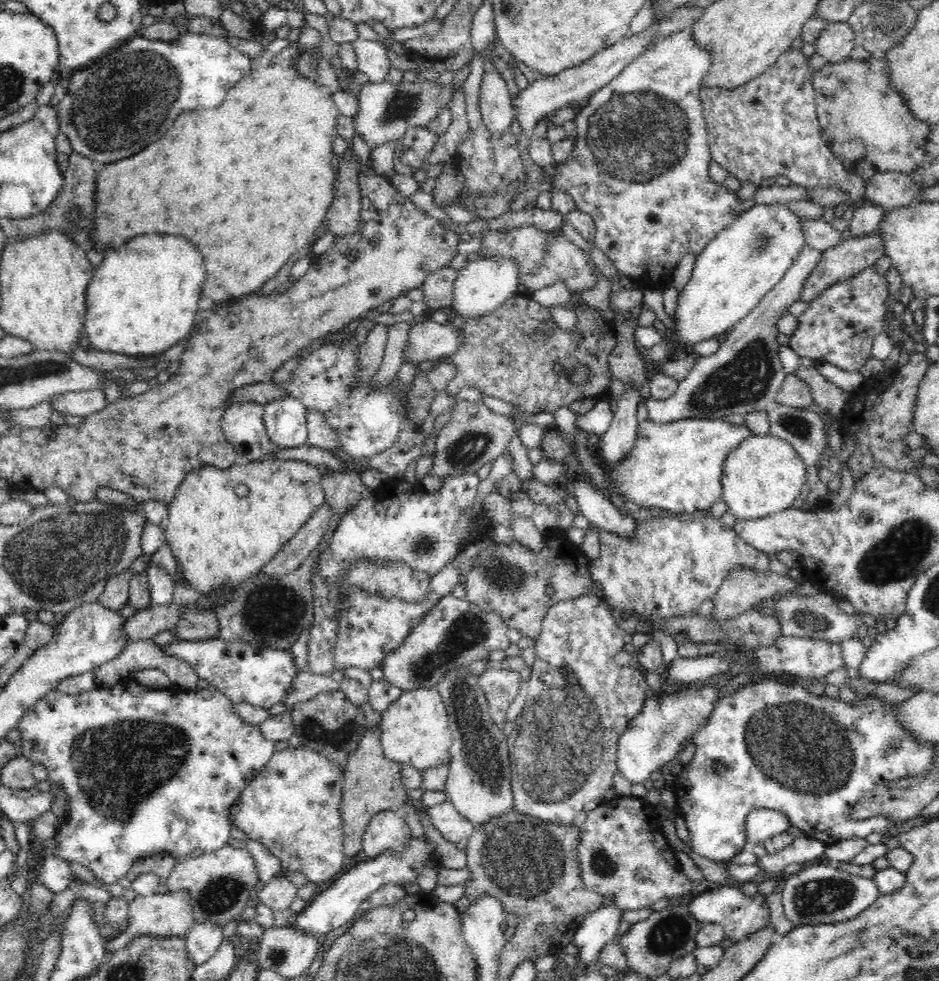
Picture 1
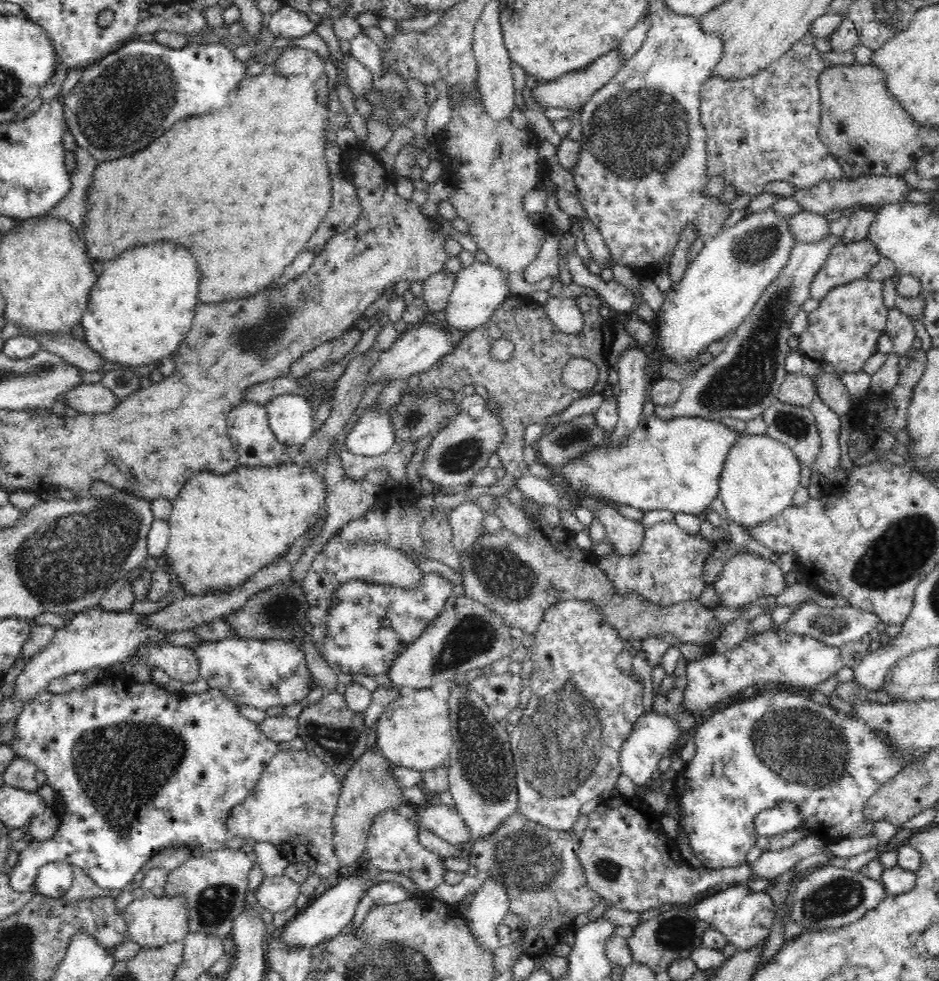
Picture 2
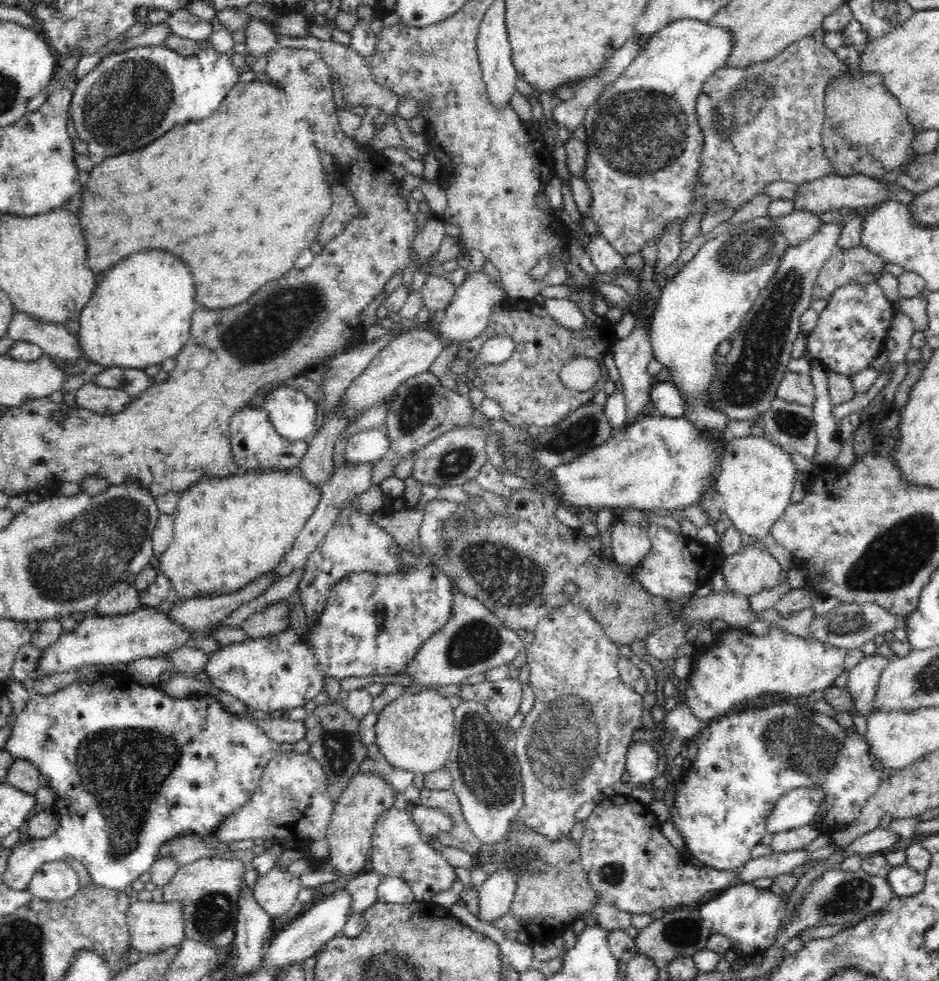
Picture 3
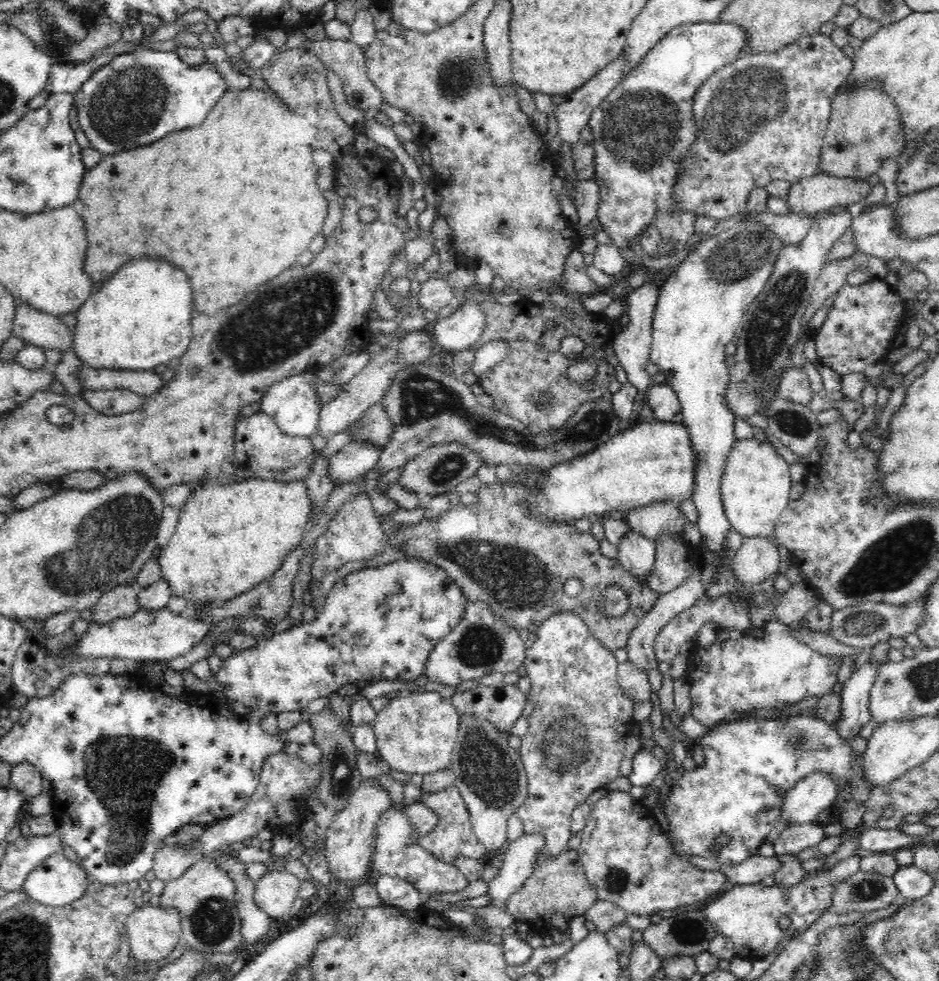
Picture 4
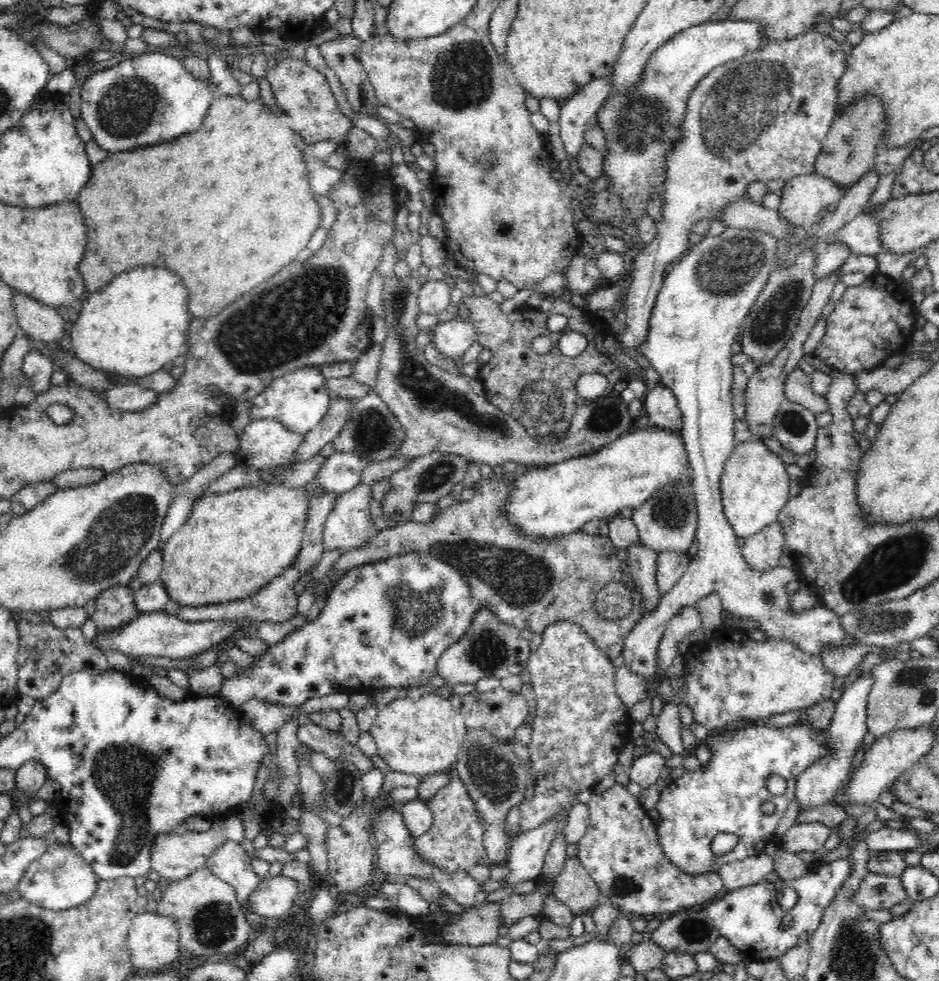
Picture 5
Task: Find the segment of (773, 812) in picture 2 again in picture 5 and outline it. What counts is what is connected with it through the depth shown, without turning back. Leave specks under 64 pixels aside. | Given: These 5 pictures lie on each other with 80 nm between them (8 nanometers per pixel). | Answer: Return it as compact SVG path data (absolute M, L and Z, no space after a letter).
M872 673L858 676L849 686L844 687L842 698L836 702L835 714L827 734L829 735L829 752L810 769L800 774L795 786L796 802L799 812L816 808L820 804L830 804L836 790L842 786L850 773L850 767L856 751L862 745L864 735L868 733L867 699L871 692Z

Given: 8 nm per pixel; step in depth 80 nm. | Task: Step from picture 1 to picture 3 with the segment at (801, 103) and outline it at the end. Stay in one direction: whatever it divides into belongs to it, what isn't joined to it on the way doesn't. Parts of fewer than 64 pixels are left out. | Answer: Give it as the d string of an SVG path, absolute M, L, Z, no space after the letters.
M811 35L802 39L798 39L790 46L787 46L778 56L770 58L770 60L762 60L758 64L750 64L746 68L727 68L718 69L704 84L698 98L696 100L696 112L698 113L698 122L704 135L704 146L702 146L702 164L698 166L698 176L696 176L696 184L694 184L694 206L699 210L699 206L708 204L708 207L714 202L721 201L725 208L740 210L741 206L752 200L754 196L763 192L763 188L767 183L775 180L785 180L794 182L796 185L804 184L804 182L812 182L824 176L834 175L834 167L830 163L830 159L824 154L824 145L822 144L822 127L825 119L825 88L829 82L840 75L845 75L850 66L846 65L836 57L836 53L831 48L825 46L821 40L812 39Z

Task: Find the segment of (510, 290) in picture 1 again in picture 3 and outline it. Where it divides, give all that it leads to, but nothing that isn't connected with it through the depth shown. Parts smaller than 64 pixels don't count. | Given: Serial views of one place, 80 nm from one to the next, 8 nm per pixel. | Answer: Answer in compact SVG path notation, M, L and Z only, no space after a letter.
M484 269L468 274L460 288L455 290L453 302L444 309L444 316L441 317L438 327L439 336L450 344L476 338L488 326L494 304L503 302L505 296L506 293L500 283L492 282Z

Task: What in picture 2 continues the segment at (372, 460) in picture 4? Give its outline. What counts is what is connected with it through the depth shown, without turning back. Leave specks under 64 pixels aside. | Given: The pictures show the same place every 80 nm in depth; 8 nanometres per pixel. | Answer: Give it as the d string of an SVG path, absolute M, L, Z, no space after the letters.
M374 404L362 416L345 436L345 447L352 454L362 456L378 456L388 452L396 441L390 413Z

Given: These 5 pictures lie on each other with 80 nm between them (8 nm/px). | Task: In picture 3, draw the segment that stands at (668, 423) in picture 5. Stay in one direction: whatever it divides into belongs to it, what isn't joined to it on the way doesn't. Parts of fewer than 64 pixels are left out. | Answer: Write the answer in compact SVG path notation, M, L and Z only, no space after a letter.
M655 381L651 388L650 405L657 408L657 414L668 418L684 417L685 402L674 381Z

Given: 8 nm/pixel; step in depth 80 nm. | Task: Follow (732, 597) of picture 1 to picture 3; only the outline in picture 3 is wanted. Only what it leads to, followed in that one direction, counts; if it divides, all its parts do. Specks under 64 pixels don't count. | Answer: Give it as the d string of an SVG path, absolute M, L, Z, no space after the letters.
M742 547L725 557L721 572L735 596L750 598L762 590L780 586L781 564L766 547Z

